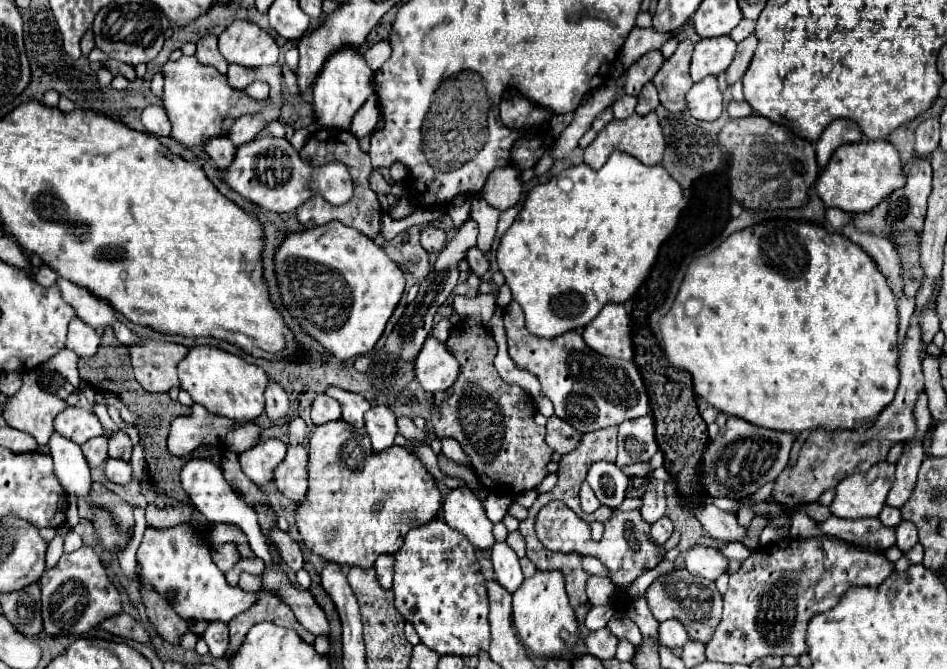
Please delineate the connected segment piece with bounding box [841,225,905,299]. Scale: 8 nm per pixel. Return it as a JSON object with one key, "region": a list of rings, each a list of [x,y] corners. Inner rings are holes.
{"region":[[[853,225],[843,227],[841,233],[845,233],[851,241],[861,245],[877,261],[893,295],[899,299],[905,291],[905,281],[901,275],[901,257],[897,253],[897,249],[893,247],[893,243],[881,235],[861,235]]]}

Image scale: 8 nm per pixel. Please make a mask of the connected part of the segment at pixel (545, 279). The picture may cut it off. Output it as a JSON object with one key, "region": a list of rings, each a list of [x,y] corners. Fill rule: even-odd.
{"region":[[[613,153],[609,157],[609,161],[599,171],[595,171],[595,169],[587,167],[585,163],[581,163],[581,165],[575,165],[563,170],[557,177],[553,177],[551,181],[547,181],[543,185],[535,185],[533,189],[529,189],[519,215],[515,217],[513,225],[503,235],[503,239],[499,243],[499,249],[497,249],[499,271],[503,273],[505,283],[509,285],[509,289],[513,293],[513,299],[521,305],[521,309],[525,313],[525,327],[537,337],[551,339],[551,337],[559,337],[559,335],[563,335],[567,331],[575,331],[579,327],[589,325],[607,303],[625,303],[641,287],[641,283],[647,279],[647,275],[649,275],[649,271],[651,271],[651,267],[653,267],[653,263],[657,259],[661,243],[675,229],[675,225],[679,221],[679,213],[683,211],[685,205],[687,203],[685,203],[685,197],[683,197],[683,191],[681,191],[679,183],[661,165],[647,167],[641,161],[637,161],[635,157],[625,155],[625,153]]]}

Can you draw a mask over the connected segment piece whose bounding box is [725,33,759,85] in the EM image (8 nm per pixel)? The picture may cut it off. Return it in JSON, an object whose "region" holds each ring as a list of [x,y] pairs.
{"region":[[[751,33],[747,39],[743,39],[737,47],[737,55],[733,59],[733,63],[729,65],[729,69],[725,71],[727,73],[727,83],[733,85],[735,81],[739,81],[743,77],[743,73],[747,71],[751,59],[753,59],[753,53],[755,53],[755,47],[757,47],[757,37],[755,33]]]}

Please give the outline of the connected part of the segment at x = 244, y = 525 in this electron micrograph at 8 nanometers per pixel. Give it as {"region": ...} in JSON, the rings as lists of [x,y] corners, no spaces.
{"region":[[[191,459],[183,469],[181,469],[181,483],[183,489],[187,491],[189,499],[193,501],[193,505],[211,521],[211,523],[237,523],[243,533],[249,539],[249,545],[253,549],[253,553],[257,557],[261,557],[267,565],[271,565],[271,555],[269,555],[269,547],[261,535],[259,523],[257,523],[257,515],[245,505],[245,501],[231,489],[231,485],[223,479],[223,471],[221,467],[217,467],[215,463],[207,461],[207,459]]]}

